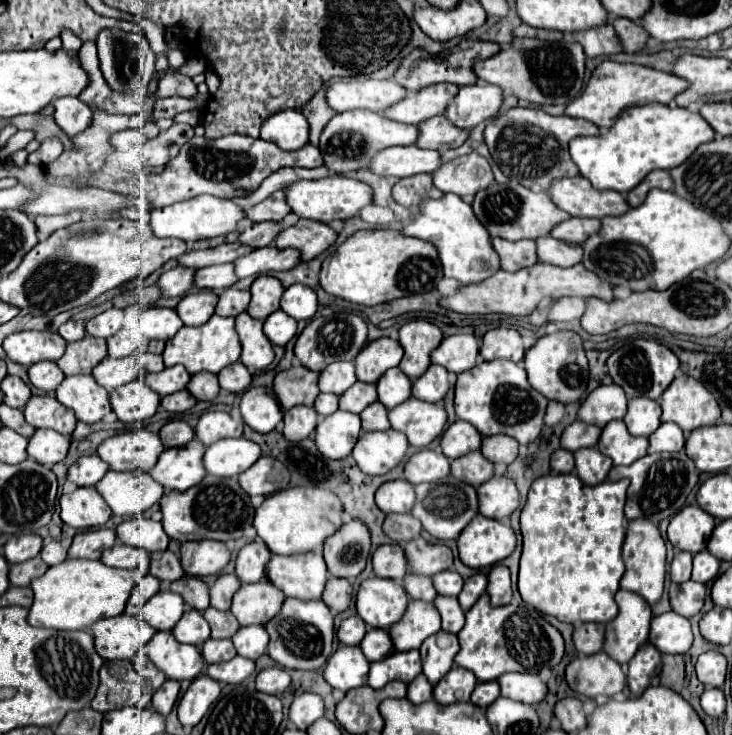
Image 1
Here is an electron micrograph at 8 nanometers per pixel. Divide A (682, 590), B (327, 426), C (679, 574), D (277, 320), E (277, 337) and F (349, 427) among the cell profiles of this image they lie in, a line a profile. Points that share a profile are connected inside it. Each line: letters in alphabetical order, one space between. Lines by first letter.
A
B F
C
D E

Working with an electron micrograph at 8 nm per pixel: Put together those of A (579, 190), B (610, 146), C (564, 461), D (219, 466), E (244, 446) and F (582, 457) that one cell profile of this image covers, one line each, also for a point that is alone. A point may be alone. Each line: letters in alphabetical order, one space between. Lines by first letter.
A
B
C
D E
F

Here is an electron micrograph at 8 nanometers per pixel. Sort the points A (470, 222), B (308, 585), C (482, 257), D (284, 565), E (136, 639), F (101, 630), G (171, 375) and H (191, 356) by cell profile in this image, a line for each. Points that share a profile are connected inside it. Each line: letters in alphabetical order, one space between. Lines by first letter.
A C
B D
E F
G
H

